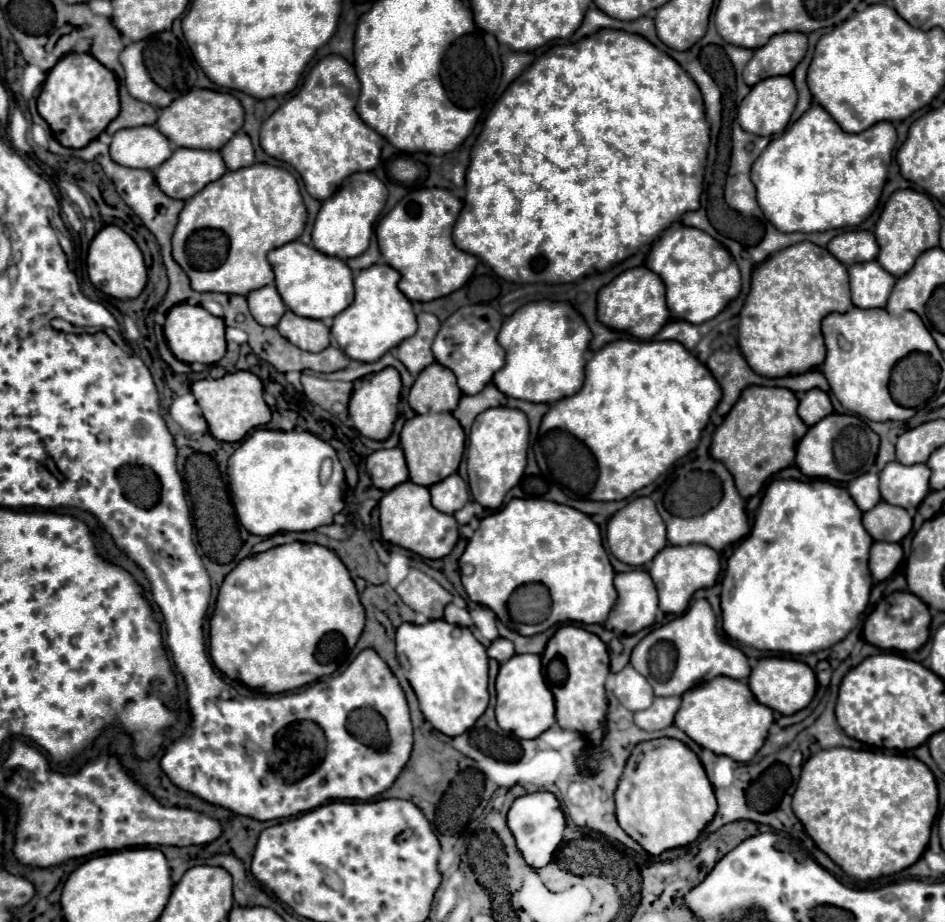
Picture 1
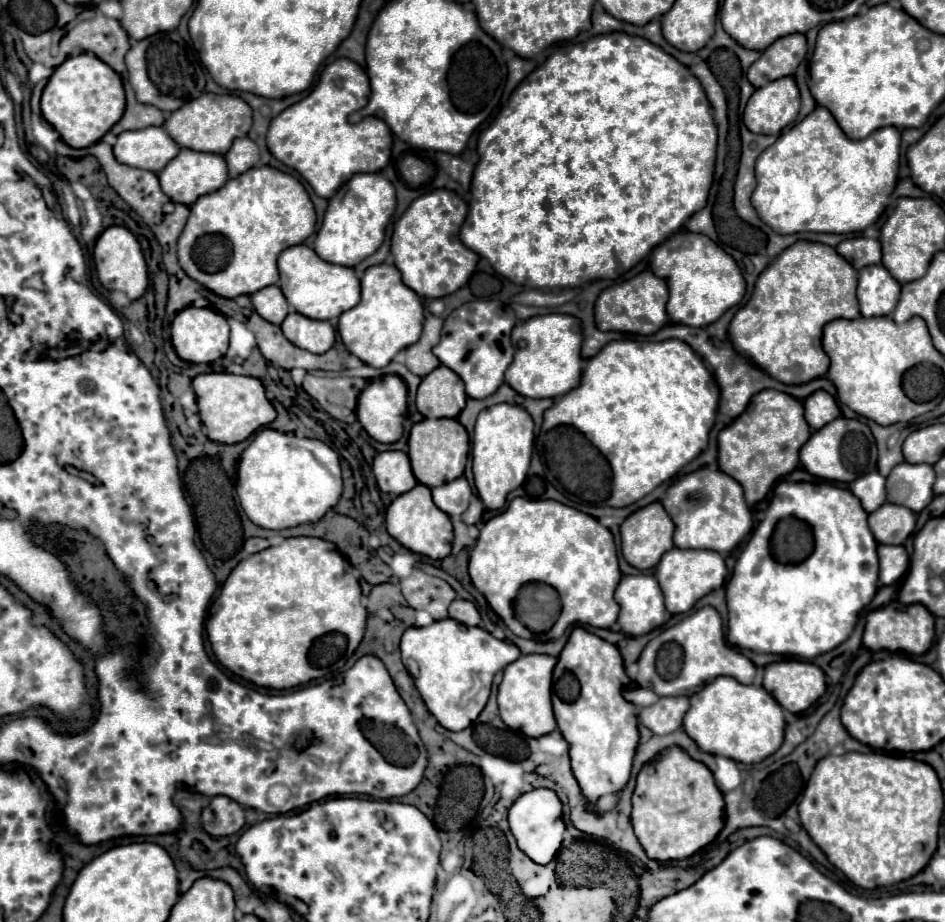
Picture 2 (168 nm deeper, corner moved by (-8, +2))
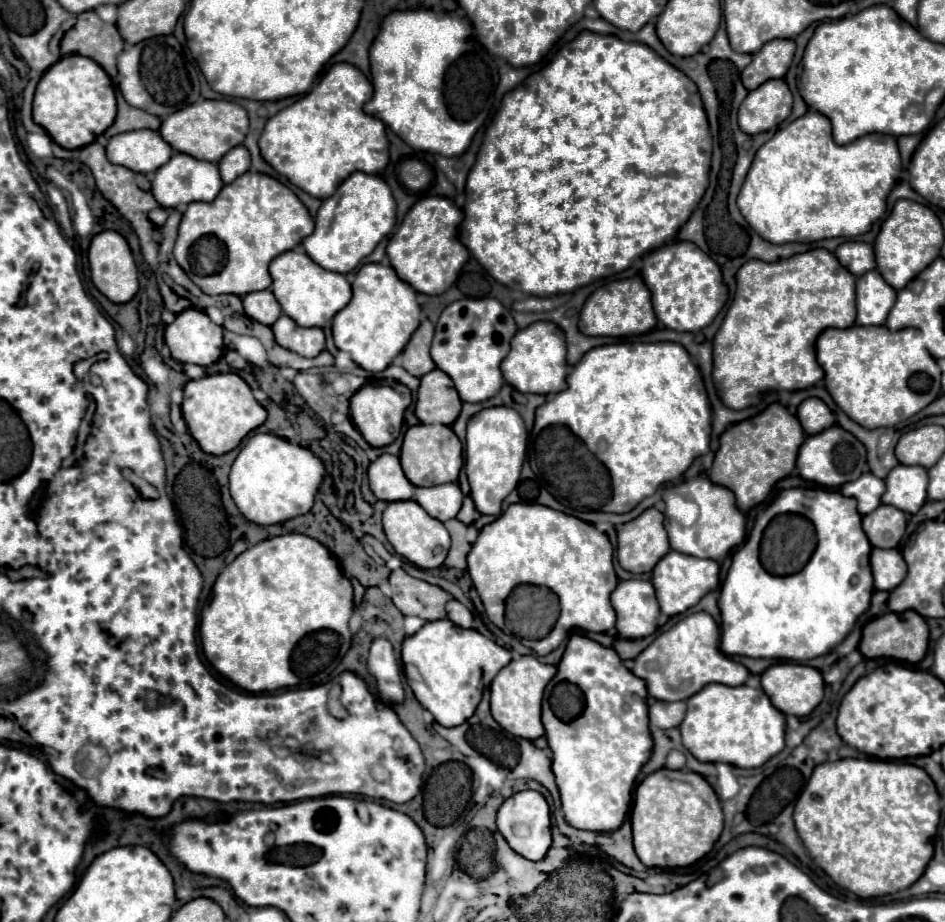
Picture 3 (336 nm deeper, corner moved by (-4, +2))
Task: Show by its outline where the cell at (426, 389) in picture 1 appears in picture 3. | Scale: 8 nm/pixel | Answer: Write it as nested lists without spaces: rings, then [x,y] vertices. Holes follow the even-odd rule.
[[[434,369],[420,379],[416,401],[416,417],[420,423],[452,425],[460,415],[460,407],[462,401],[452,385],[452,379],[444,371]]]

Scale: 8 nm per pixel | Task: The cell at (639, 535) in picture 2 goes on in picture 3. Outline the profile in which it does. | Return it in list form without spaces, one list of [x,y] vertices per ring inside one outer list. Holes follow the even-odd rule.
[[[650,507],[646,509],[640,517],[624,523],[618,527],[618,563],[622,569],[630,571],[630,573],[648,573],[654,569],[654,565],[670,551],[668,545],[668,537],[666,537],[666,529],[664,529],[664,515]]]

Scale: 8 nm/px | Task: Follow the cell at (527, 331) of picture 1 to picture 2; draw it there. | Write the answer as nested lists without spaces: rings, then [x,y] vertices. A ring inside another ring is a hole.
[[[536,315],[526,321],[520,321],[512,331],[512,341],[516,345],[514,361],[508,367],[506,383],[520,395],[532,399],[558,397],[570,393],[580,385],[582,379],[582,323],[574,315]]]

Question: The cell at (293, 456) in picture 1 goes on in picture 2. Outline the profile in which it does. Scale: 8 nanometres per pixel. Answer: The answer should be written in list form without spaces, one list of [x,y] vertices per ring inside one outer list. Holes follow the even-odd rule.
[[[262,429],[242,451],[238,465],[238,499],[248,519],[264,529],[288,529],[320,521],[342,495],[338,453],[320,439]]]

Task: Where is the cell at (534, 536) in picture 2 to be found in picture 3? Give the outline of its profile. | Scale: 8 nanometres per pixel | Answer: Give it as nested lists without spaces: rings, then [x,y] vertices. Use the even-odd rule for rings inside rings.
[[[514,503],[496,521],[492,521],[480,531],[478,541],[472,545],[472,551],[468,553],[468,573],[482,599],[485,616],[504,633],[510,633],[504,623],[504,601],[516,585],[520,583],[544,585],[558,595],[562,611],[554,629],[548,633],[548,637],[540,641],[524,641],[524,645],[530,647],[536,655],[548,655],[568,637],[568,633],[574,627],[584,631],[594,631],[594,633],[608,633],[610,629],[614,629],[616,613],[610,605],[610,593],[616,589],[618,577],[614,573],[612,553],[614,551],[608,537],[600,533],[594,525],[538,503]]]

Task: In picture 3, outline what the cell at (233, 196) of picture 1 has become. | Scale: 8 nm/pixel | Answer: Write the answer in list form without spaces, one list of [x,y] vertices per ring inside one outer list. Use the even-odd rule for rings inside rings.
[[[248,171],[240,175],[234,183],[224,185],[220,195],[212,203],[190,203],[182,215],[182,223],[178,229],[178,239],[174,245],[176,263],[186,271],[186,275],[196,283],[206,295],[246,295],[252,291],[262,291],[272,285],[272,277],[268,273],[268,265],[274,257],[284,251],[294,249],[302,243],[308,233],[314,229],[314,219],[302,201],[280,181]]]

